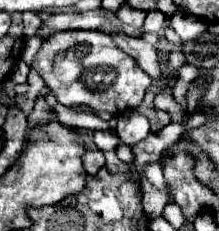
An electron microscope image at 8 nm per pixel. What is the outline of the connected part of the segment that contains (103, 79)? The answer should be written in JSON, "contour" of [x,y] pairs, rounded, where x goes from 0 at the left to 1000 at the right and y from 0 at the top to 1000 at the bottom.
{"contour":[[[274,134],[192,186],[155,238],[146,290],[201,342],[210,377],[247,403],[256,437],[320,455],[402,455],[420,481],[566,489],[621,472],[694,342],[575,238],[502,152],[466,134]]]}

